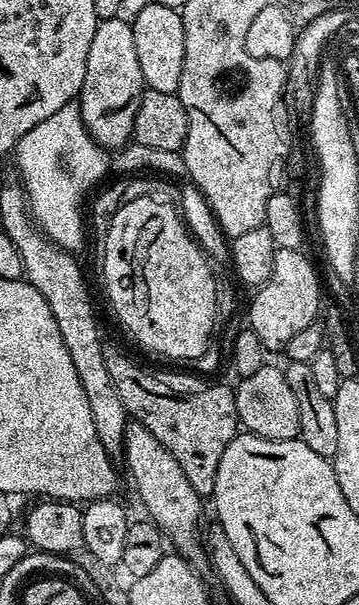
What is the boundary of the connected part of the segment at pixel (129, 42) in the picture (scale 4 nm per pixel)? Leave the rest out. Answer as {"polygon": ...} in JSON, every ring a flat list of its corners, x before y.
{"polygon":[[121,16,100,22,94,32,94,41,90,43,86,80,78,95,80,115,95,142,105,148,129,145,145,89,142,68,138,65,138,48,134,48,131,21]]}

